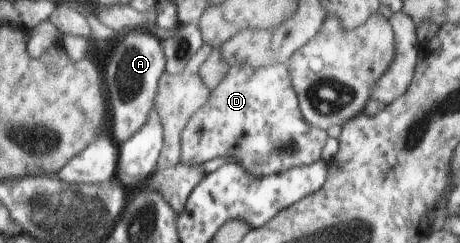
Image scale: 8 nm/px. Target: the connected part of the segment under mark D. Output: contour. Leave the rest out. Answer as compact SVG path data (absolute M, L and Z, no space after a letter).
M277 62L259 68L230 66L219 86L210 91L207 102L185 125L180 140L180 162L187 166L199 166L220 156L231 156L249 174L253 174L255 178L263 178L291 168L317 163L322 159L328 138L327 130L311 125L302 115L301 101L286 64Z

